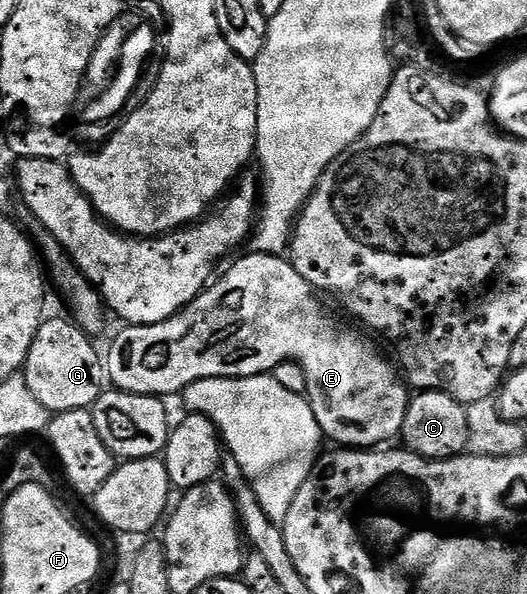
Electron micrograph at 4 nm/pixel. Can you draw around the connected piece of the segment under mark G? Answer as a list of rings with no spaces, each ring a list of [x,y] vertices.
[[[47,318],[43,321],[32,341],[32,349],[28,349],[24,368],[26,384],[28,389],[32,389],[32,397],[36,397],[36,401],[40,401],[40,405],[44,405],[51,413],[71,411],[81,407],[93,408],[95,401],[100,398],[104,390],[104,359],[100,351],[94,348],[94,343],[95,340],[86,335],[77,323],[69,318]]]

